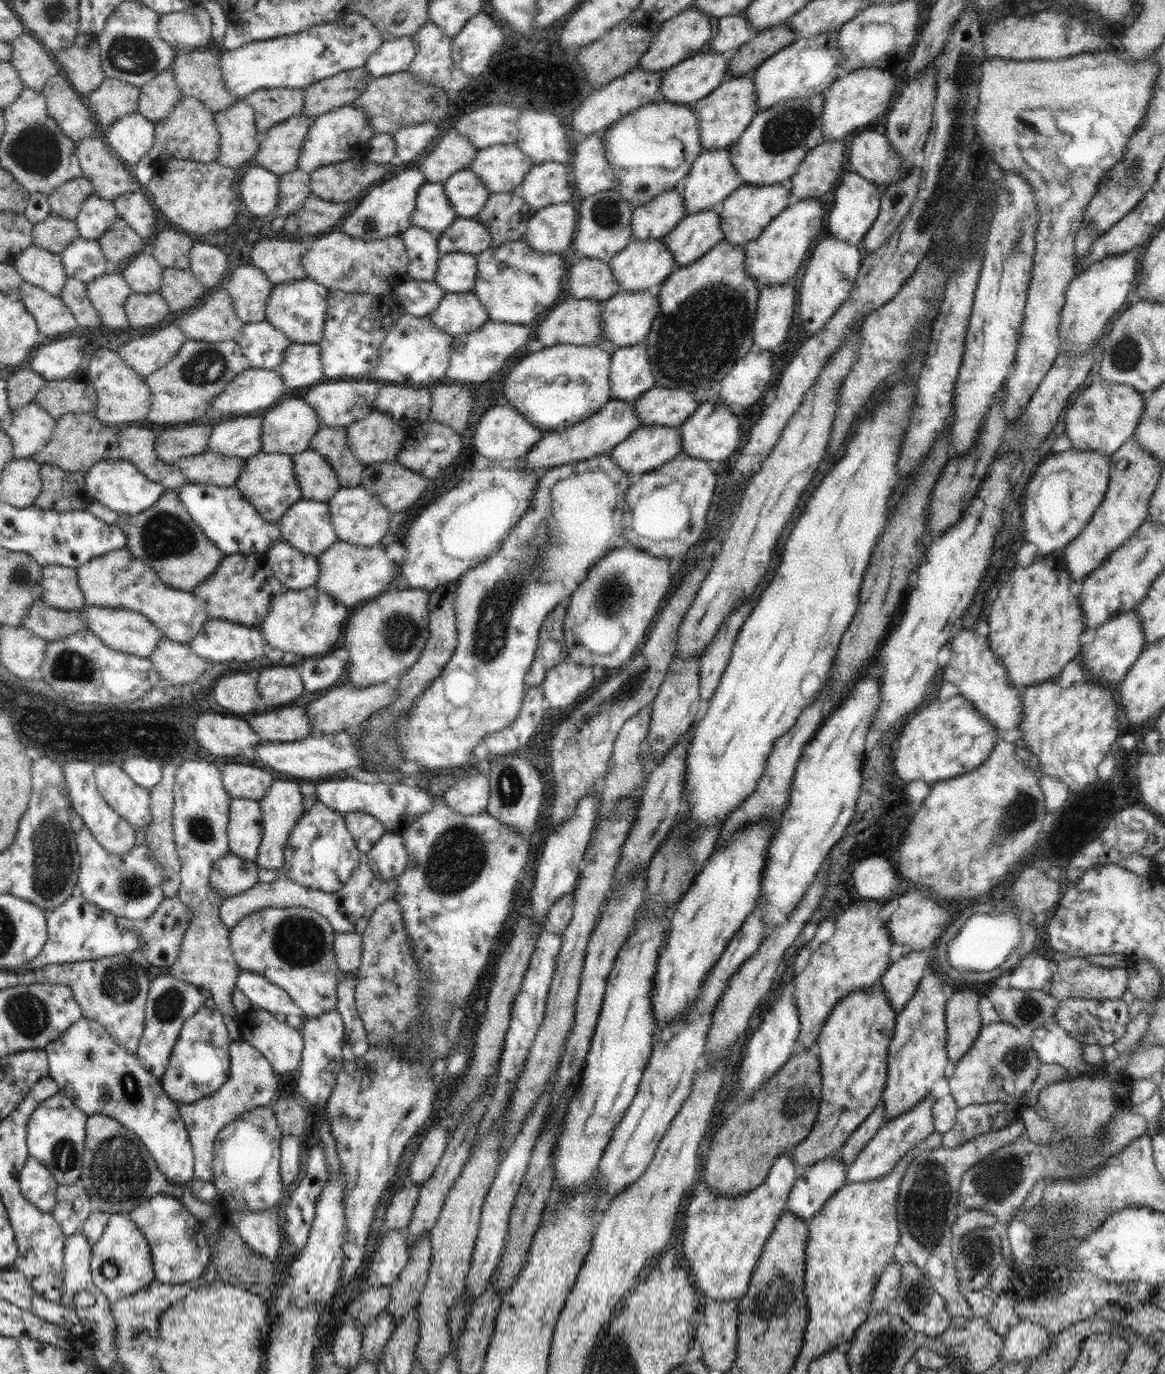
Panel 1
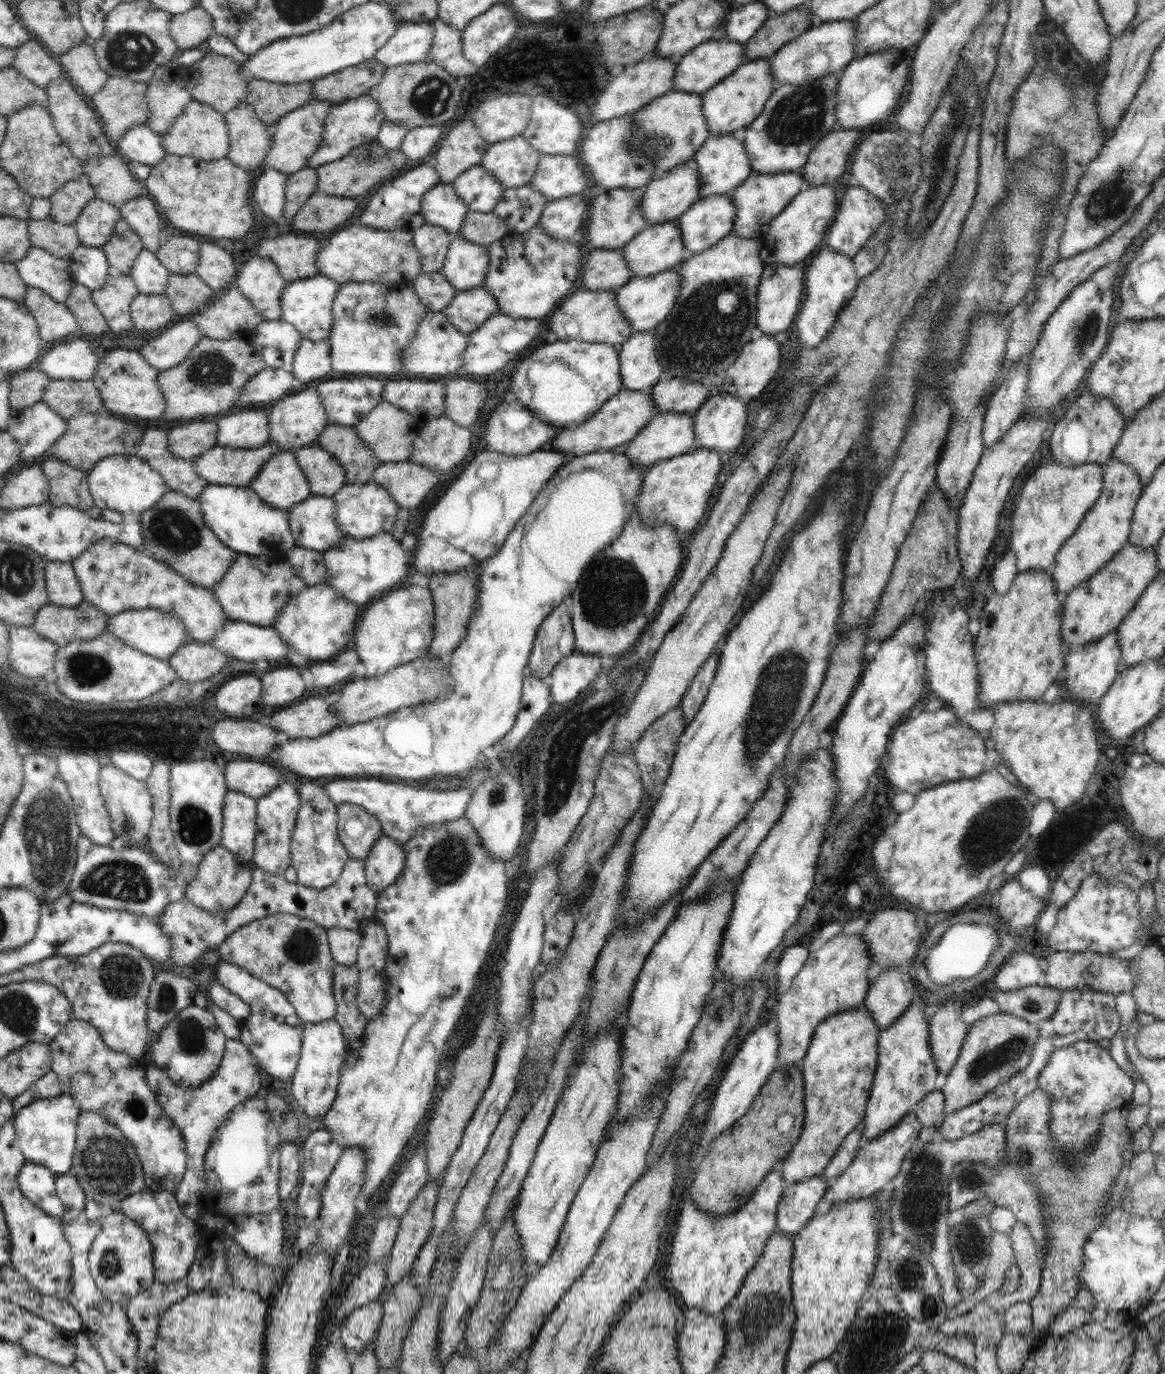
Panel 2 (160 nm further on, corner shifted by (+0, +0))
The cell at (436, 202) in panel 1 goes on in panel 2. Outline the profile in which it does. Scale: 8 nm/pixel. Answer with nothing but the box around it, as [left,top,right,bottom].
[421,182,469,236]

